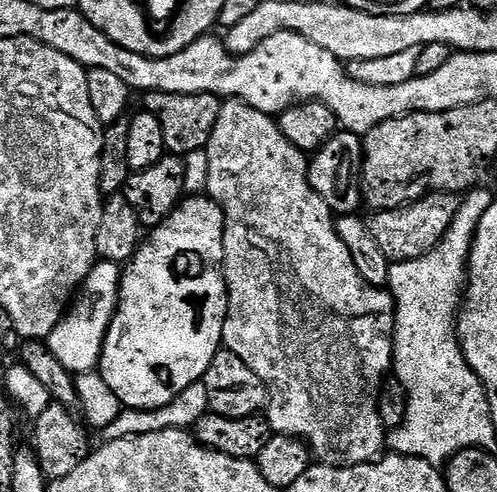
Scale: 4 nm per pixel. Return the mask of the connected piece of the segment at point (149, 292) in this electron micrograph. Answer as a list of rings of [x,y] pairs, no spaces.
[[[207,195],[201,197],[185,196],[180,204],[147,234],[146,240],[136,250],[132,260],[123,266],[120,278],[120,298],[115,312],[108,324],[108,333],[104,336],[104,346],[100,351],[98,371],[102,379],[106,379],[110,391],[118,395],[121,406],[125,410],[152,410],[170,404],[184,388],[199,382],[210,367],[210,359],[220,352],[224,339],[224,310],[228,304],[228,288],[224,282],[224,216],[215,201]]]

